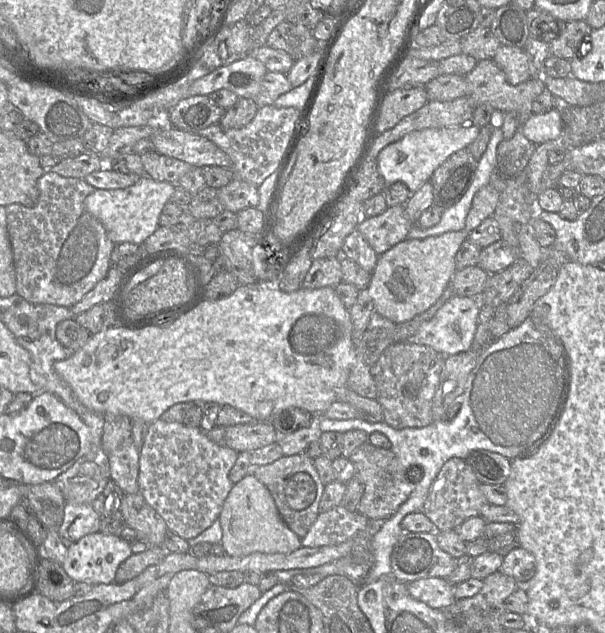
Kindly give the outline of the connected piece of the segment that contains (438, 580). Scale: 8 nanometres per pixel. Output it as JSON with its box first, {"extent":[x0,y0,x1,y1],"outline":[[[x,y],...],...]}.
{"extent":[407,577,455,610],"outline":[[[430,577],[415,580],[407,584],[410,595],[428,606],[443,610],[455,601],[454,586],[441,577]]]}

